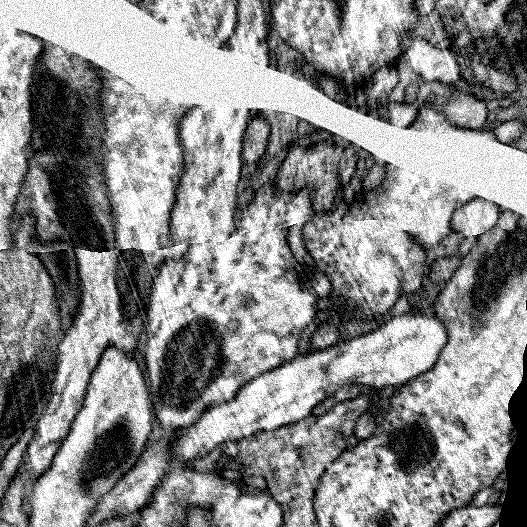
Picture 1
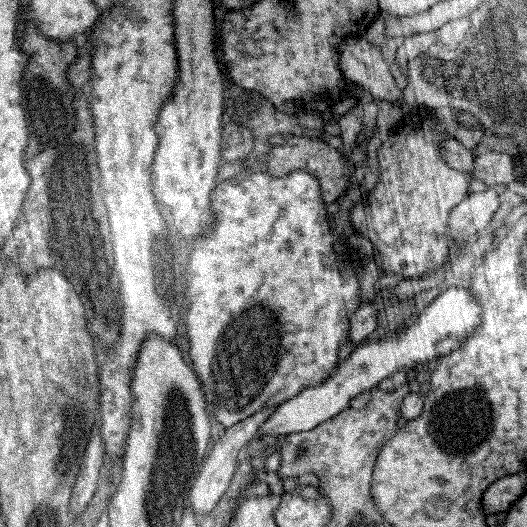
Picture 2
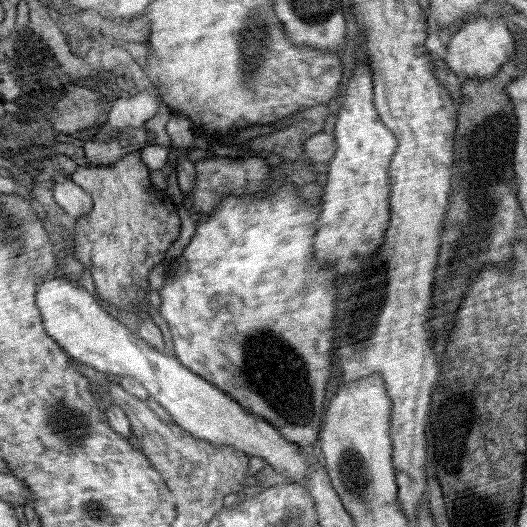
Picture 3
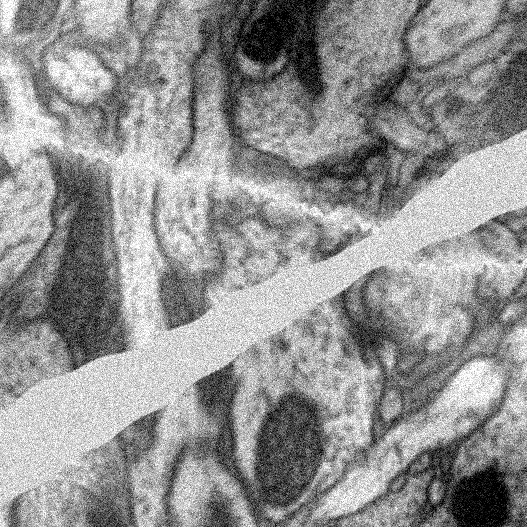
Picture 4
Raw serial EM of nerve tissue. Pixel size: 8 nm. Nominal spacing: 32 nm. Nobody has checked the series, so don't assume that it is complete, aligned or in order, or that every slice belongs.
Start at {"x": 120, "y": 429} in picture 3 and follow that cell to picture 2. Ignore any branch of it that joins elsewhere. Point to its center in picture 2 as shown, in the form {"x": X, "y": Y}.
{"x": 411, "y": 408}

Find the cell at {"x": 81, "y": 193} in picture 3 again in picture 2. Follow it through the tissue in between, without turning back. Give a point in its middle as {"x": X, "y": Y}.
{"x": 471, "y": 214}

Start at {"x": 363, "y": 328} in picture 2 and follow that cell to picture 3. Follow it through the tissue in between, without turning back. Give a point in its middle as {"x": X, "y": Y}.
{"x": 149, "y": 333}

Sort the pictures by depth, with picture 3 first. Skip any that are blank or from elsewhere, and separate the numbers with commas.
3, 1, 4, 2

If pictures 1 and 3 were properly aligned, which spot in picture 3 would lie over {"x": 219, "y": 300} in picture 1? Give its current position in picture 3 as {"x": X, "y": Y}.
{"x": 247, "y": 303}

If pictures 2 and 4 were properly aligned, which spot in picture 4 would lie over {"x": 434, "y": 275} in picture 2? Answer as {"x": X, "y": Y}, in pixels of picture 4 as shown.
{"x": 457, "y": 345}

